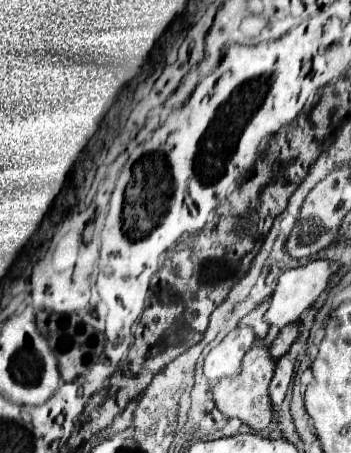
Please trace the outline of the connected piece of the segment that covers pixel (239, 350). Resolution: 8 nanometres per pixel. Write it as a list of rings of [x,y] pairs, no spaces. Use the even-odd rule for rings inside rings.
[[[238,325],[234,331],[230,331],[220,345],[216,345],[206,361],[204,361],[204,373],[210,379],[210,385],[220,381],[222,377],[240,373],[240,363],[246,355],[246,351],[252,347],[256,339],[256,333],[252,327]]]

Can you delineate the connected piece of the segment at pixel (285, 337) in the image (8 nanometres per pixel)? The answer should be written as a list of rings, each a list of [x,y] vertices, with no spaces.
[[[290,323],[286,329],[280,331],[280,335],[276,337],[276,341],[270,345],[270,353],[274,359],[280,359],[296,341],[298,337],[298,323]]]

